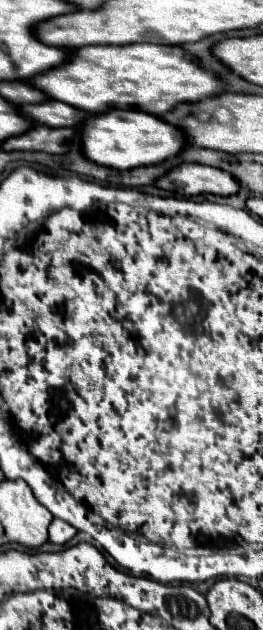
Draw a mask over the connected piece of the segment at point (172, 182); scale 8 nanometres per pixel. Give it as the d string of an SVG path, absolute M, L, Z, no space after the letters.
M182 163L180 167L172 169L168 175L158 179L156 185L160 189L176 191L182 195L212 193L212 195L228 197L242 191L242 183L236 177L230 177L228 171L220 171L216 167L206 167L196 163Z

